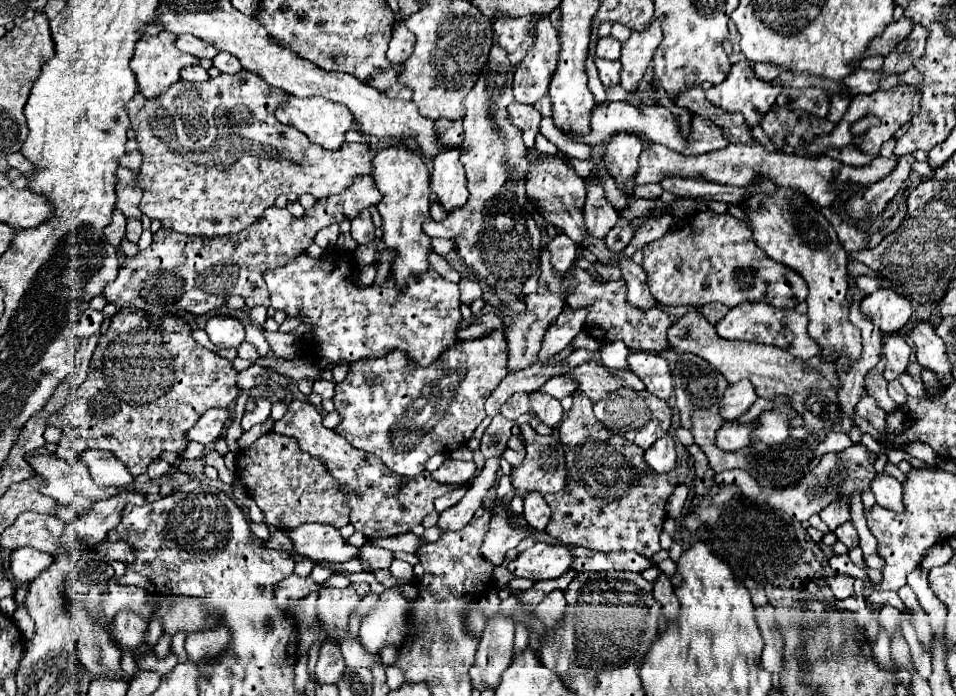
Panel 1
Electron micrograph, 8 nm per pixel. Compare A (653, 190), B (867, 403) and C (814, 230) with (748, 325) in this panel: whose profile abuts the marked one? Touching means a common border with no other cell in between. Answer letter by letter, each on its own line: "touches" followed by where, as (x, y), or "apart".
A: apart
B: apart
C: touches (813, 337)

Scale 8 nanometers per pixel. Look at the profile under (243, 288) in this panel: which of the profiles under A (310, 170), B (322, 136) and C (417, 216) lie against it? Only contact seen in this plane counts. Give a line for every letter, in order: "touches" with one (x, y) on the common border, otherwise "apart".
A: touches (189, 233)
B: apart
C: touches (378, 189)

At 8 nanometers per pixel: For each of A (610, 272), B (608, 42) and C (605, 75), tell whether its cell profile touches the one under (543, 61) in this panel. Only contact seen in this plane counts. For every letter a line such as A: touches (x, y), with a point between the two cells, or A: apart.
A: apart
B: apart
C: apart

